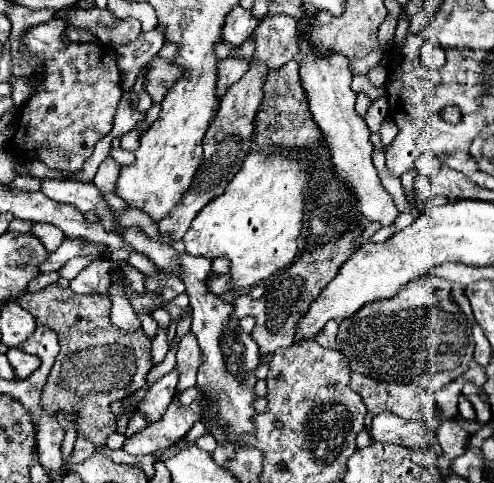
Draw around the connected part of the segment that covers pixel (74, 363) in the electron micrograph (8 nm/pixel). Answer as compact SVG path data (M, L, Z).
M54 283L36 293L22 295L18 303L36 317L38 325L50 327L58 333L60 339L58 359L42 389L42 407L52 415L64 411L76 423L76 427L82 427L78 429L78 433L84 433L86 437L90 437L90 441L96 443L96 447L102 447L106 443L106 437L116 431L116 417L110 413L110 403L126 399L146 383L146 375L152 369L152 339L148 339L144 329L138 329L134 333L122 333L120 329L112 327L110 299L106 295L78 295L72 289L62 289Z

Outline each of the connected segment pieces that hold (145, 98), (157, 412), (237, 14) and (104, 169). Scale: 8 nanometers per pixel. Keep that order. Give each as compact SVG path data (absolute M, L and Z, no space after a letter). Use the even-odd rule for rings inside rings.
M142 69L142 73L138 75L138 79L136 79L136 91L138 91L138 111L140 113L146 113L150 107L152 107L152 99L150 99L150 95L142 89L142 83L140 83L140 79L144 79L144 69Z
M174 367L170 373L166 373L164 377L160 377L150 391L144 395L144 399L140 401L138 409L146 415L146 421L152 419L160 419L160 415L166 411L168 403L172 401L172 397L176 395L176 383L178 383L178 367Z
M236 5L226 19L224 25L224 41L238 47L240 43L244 43L244 39L248 35L252 35L252 31L256 29L258 21L252 17L252 13L248 9L242 9L240 5Z
M106 159L96 177L94 177L94 185L102 191L102 193L114 193L116 191L116 181L118 181L118 173L120 173L120 163L112 161L112 159Z

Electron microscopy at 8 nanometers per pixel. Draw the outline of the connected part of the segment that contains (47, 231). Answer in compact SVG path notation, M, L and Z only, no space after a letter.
M34 223L32 233L42 237L46 245L60 245L66 239L66 235L58 227L54 227L50 223Z

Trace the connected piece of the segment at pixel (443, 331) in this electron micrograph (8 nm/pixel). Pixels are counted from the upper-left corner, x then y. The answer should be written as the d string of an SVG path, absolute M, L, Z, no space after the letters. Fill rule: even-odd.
M422 275L420 279L408 283L396 297L372 301L356 315L344 319L340 323L340 351L350 361L350 369L386 383L416 383L432 393L464 375L474 351L472 325L458 309L458 303L452 299L450 291L450 281L436 275Z

